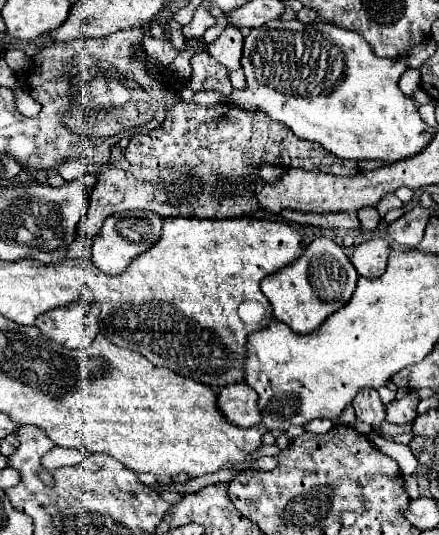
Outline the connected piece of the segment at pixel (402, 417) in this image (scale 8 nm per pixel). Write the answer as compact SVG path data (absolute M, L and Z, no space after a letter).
M408 392L404 398L394 400L386 406L386 420L390 424L412 424L414 418L418 416L416 406L418 406L416 394Z

